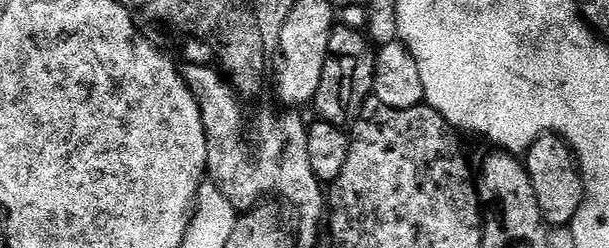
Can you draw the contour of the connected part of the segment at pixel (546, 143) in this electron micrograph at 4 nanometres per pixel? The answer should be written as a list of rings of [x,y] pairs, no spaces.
[[[546,135],[536,141],[523,157],[525,170],[529,173],[531,187],[535,187],[535,199],[539,199],[539,211],[546,226],[572,226],[575,215],[585,198],[585,179],[581,167],[569,144],[562,137]]]

